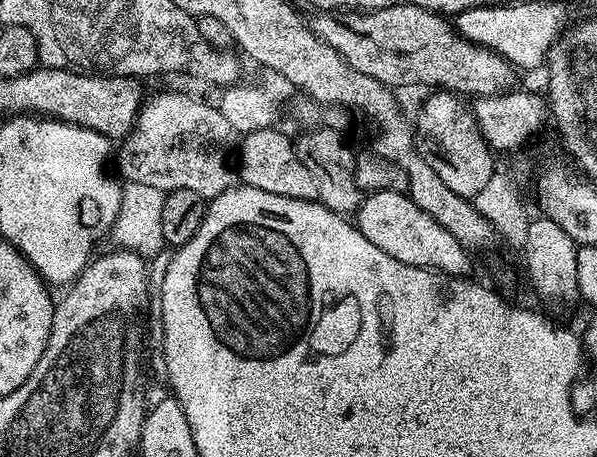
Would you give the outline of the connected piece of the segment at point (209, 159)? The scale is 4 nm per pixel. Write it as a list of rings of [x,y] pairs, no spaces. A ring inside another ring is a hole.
[[[160,93],[149,101],[147,98],[136,114],[135,125],[119,145],[120,150],[114,153],[114,165],[120,168],[119,176],[125,182],[150,184],[163,191],[185,189],[205,199],[217,197],[234,184],[234,165],[228,162],[228,156],[234,153],[234,137],[232,141],[232,125],[227,115],[188,93]]]

